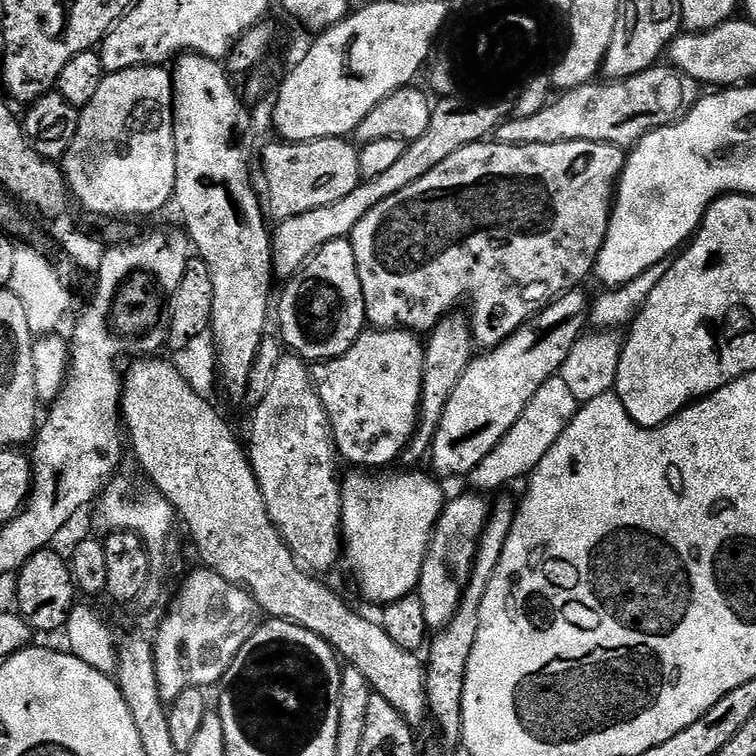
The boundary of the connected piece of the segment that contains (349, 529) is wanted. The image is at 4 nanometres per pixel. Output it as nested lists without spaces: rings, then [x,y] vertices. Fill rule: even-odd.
[[[404,470],[401,476],[384,476],[388,474],[352,474],[344,476],[340,490],[342,512],[340,527],[342,529],[342,548],[346,560],[352,563],[352,572],[356,575],[356,584],[360,592],[377,606],[392,604],[398,598],[413,595],[420,583],[420,571],[428,544],[432,541],[432,531],[440,513],[444,511],[446,495],[440,489],[441,481],[427,471]]]

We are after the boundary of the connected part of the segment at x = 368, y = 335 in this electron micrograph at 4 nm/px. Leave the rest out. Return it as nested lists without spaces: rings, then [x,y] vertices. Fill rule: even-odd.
[[[369,327],[361,332],[359,338],[342,354],[333,360],[316,362],[311,365],[312,383],[316,386],[316,393],[322,398],[322,406],[328,415],[328,421],[332,423],[332,439],[336,441],[336,451],[339,459],[348,464],[353,464],[356,470],[384,470],[387,464],[399,461],[404,455],[404,448],[412,440],[416,432],[416,421],[420,418],[420,387],[422,386],[422,370],[424,369],[424,344],[417,333],[402,328],[377,328]]]

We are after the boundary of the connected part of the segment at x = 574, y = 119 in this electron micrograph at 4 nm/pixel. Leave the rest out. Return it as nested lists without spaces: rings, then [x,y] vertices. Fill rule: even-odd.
[[[653,66],[625,80],[583,84],[559,93],[538,114],[513,115],[496,127],[497,144],[553,144],[567,140],[606,142],[631,149],[647,132],[673,124],[691,110],[702,95],[702,85],[682,70]]]

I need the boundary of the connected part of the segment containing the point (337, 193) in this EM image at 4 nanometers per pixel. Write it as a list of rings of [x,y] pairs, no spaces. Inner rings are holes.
[[[335,136],[301,144],[275,143],[266,145],[264,153],[258,156],[258,164],[260,160],[268,175],[266,212],[273,221],[289,220],[298,214],[330,206],[346,198],[362,183],[360,153],[351,139]]]

